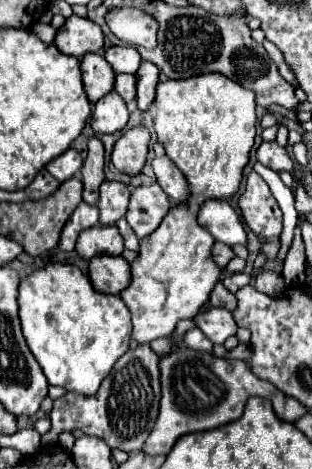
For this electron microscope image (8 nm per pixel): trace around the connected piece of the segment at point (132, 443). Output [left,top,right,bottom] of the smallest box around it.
[42,345,162,453]

